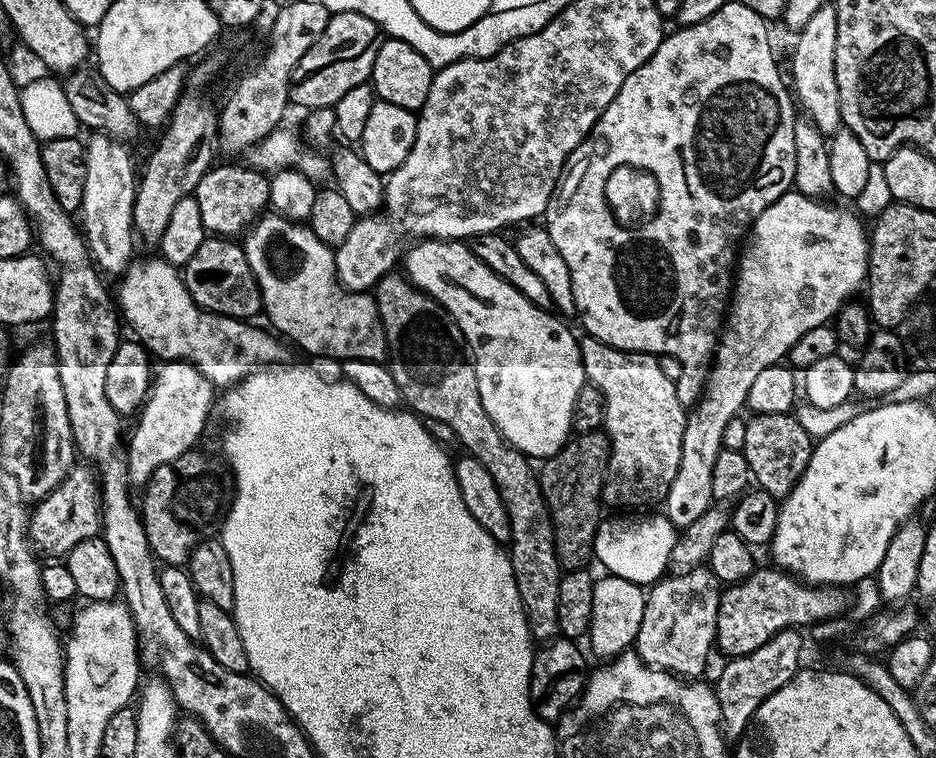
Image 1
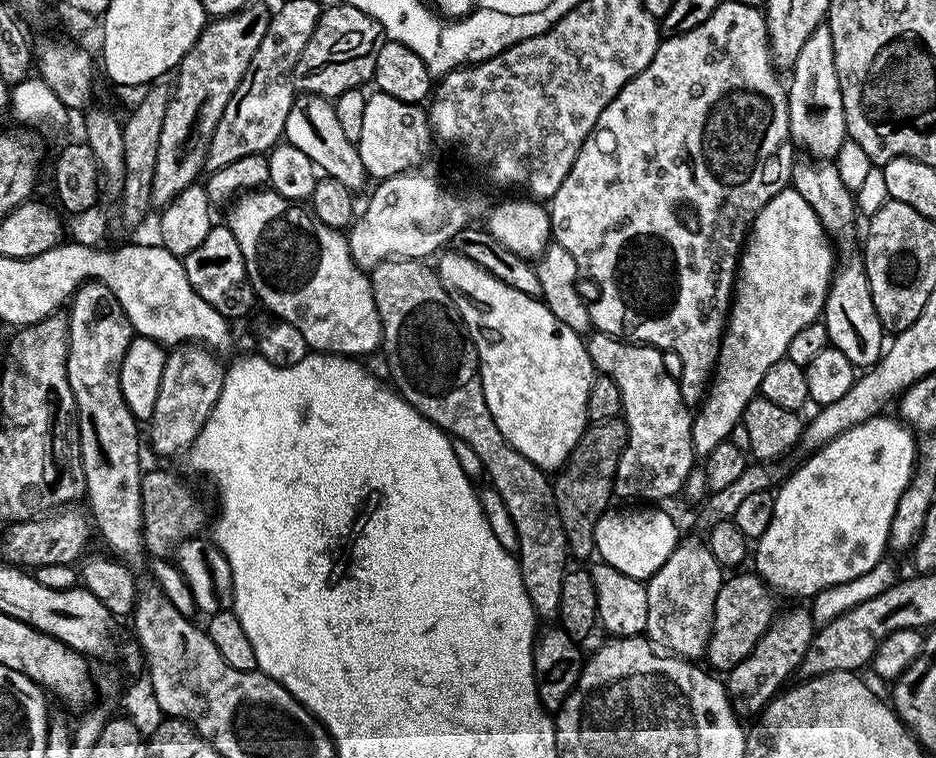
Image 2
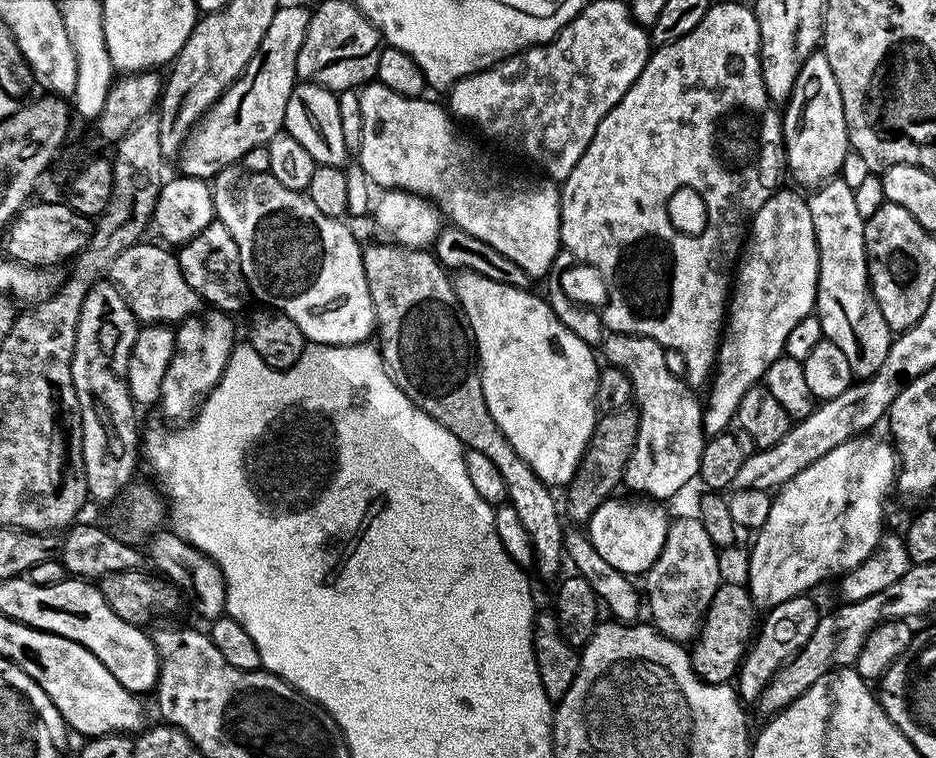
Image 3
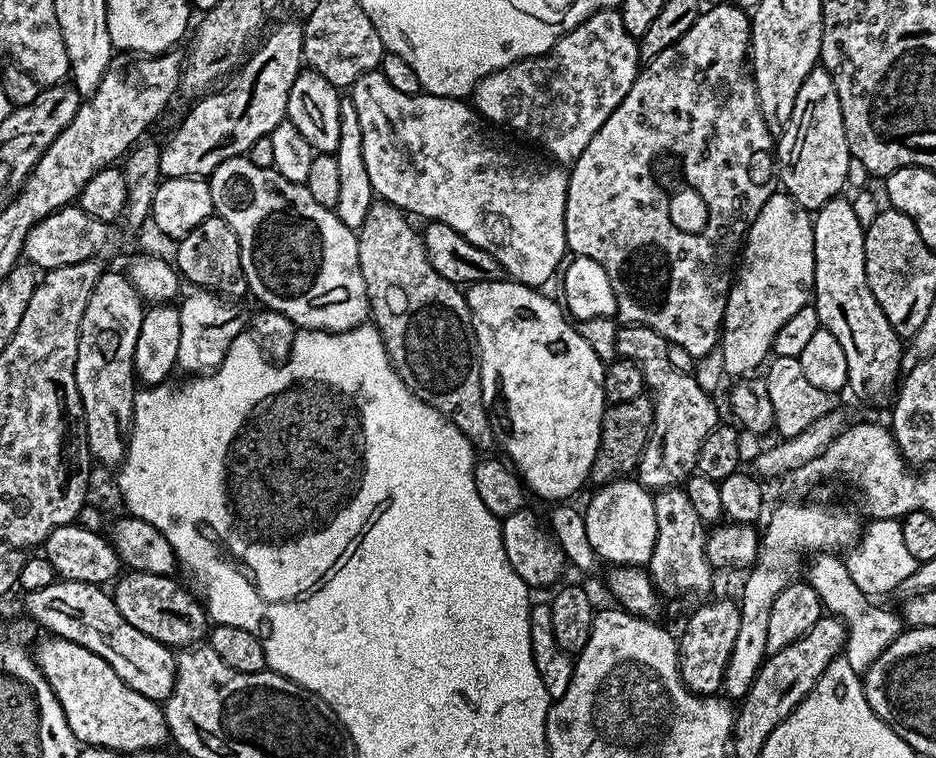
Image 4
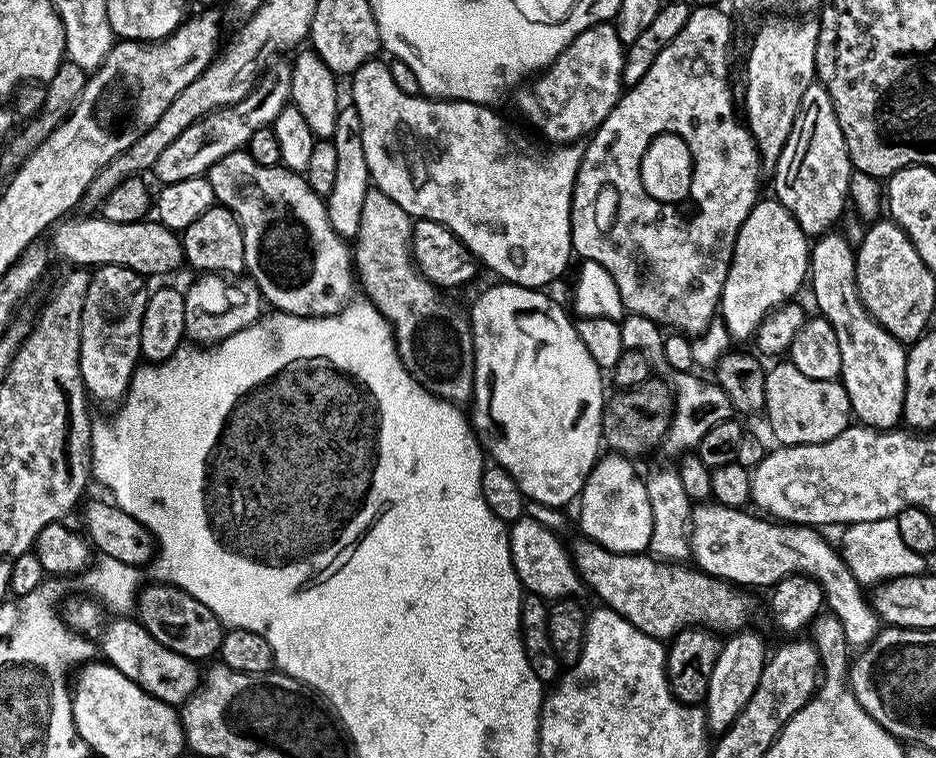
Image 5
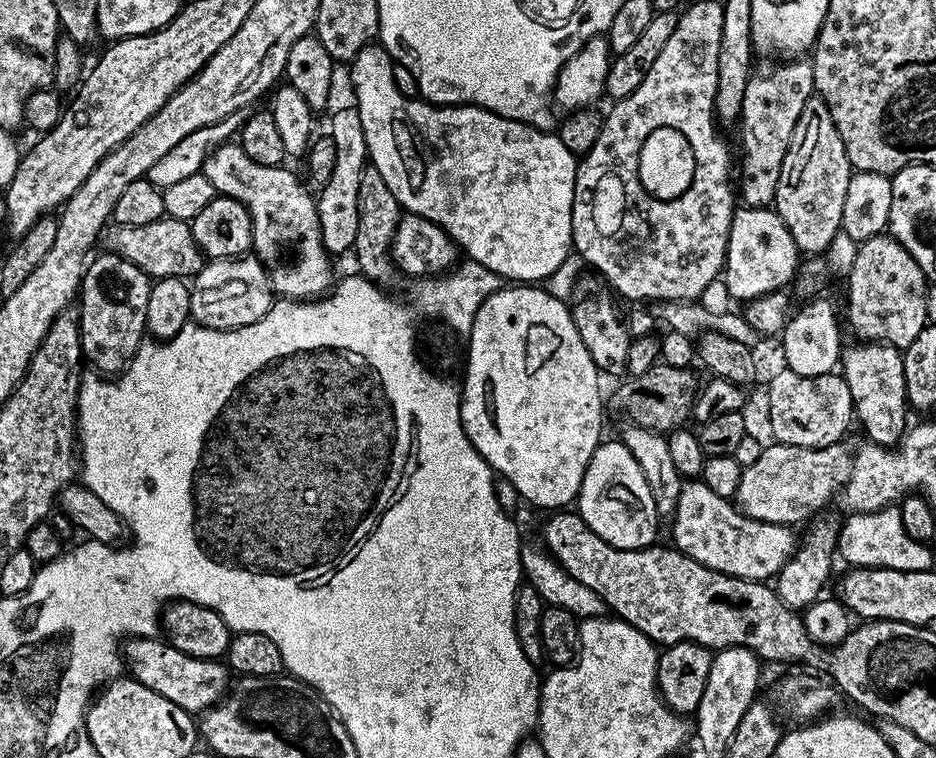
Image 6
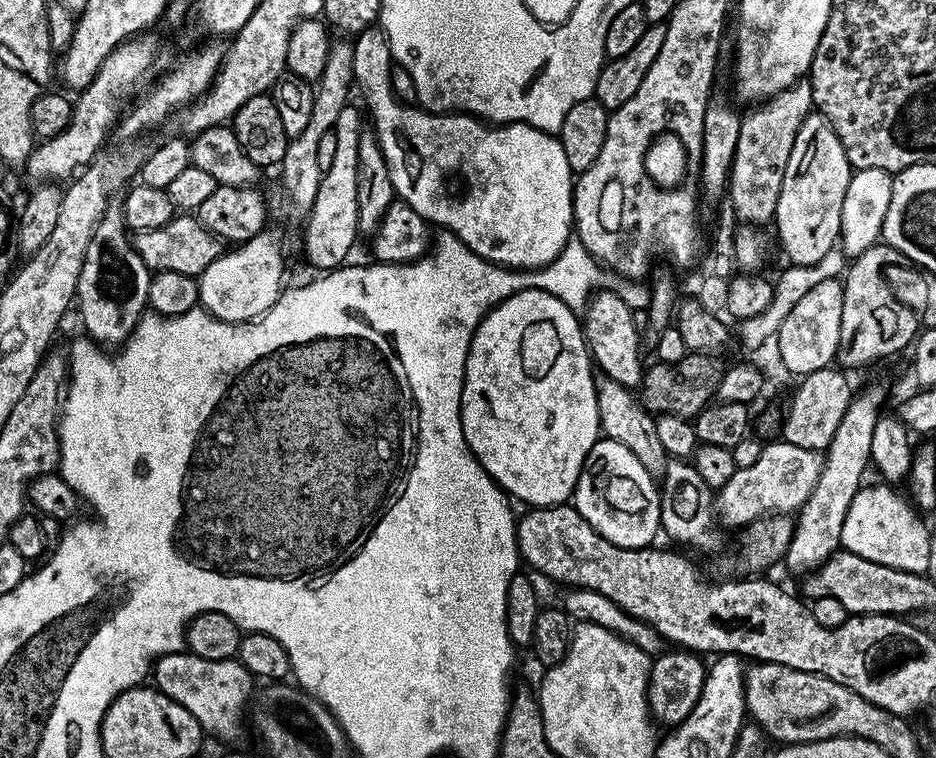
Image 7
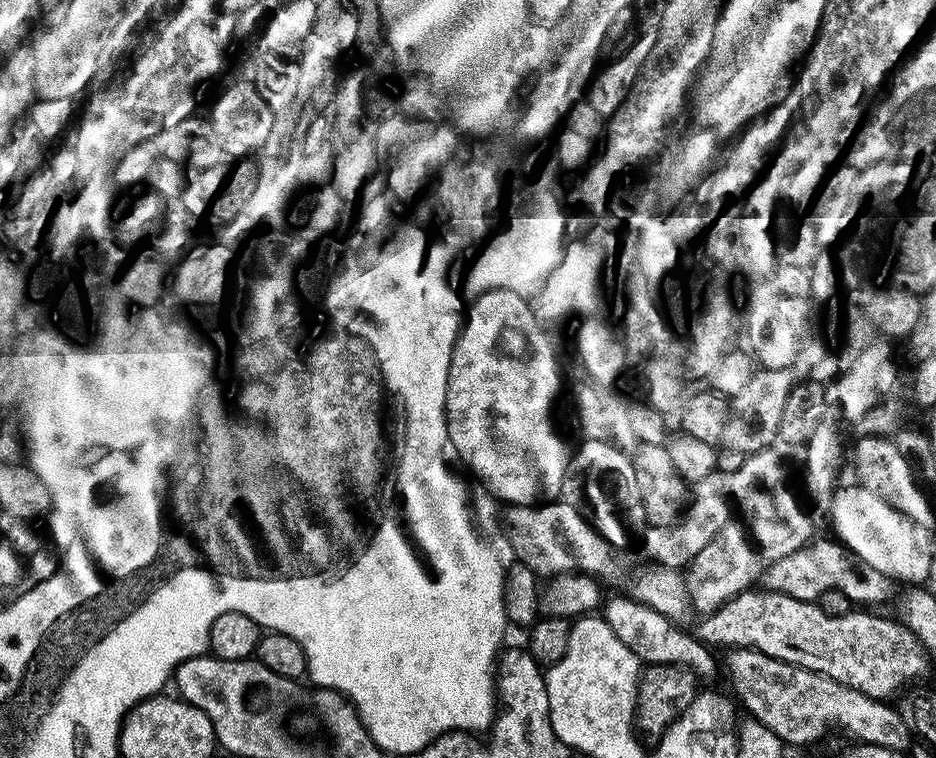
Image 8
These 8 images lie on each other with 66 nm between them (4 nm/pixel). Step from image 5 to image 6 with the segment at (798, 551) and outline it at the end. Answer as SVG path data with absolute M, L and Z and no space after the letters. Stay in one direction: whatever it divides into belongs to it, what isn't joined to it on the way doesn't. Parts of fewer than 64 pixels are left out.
M700 478L681 483L670 523L671 543L679 552L685 552L694 558L694 562L702 562L702 566L710 570L743 580L771 581L798 548L791 527L750 519L729 497L714 494L714 490Z

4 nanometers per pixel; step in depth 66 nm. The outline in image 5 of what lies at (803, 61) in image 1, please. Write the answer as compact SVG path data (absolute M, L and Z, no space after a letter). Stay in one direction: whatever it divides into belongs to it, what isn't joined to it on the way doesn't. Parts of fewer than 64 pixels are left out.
M813 82L802 94L790 138L774 165L776 177L772 180L774 199L802 226L809 238L819 238L833 227L832 224L844 212L849 203L848 187L852 181L852 159L842 138L842 126L838 126L838 114L834 114L834 102L823 84Z

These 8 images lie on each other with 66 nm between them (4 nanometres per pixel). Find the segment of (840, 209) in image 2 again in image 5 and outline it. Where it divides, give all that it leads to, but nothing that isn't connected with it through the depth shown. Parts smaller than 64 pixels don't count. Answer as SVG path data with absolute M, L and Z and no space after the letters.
M829 230L810 248L810 288L816 308L823 319L834 326L838 350L842 350L842 370L838 377L850 398L852 415L863 427L892 430L901 423L906 394L905 345L895 340L874 319L861 302L856 289L854 244L836 230Z

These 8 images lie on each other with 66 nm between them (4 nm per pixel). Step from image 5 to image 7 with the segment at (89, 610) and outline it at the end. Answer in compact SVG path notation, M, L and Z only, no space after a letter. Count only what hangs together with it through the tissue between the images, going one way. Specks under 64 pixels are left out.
M188 650L175 652L169 656L161 656L156 661L154 680L155 676L154 684L158 691L169 696L174 702L178 702L178 706L190 710L190 714L194 714L194 718L209 737L217 736L220 740L236 740L243 734L244 724L246 728L246 709L254 696L254 688L252 692L254 677L248 673L246 666L240 664L239 659L208 661L206 658L193 655Z

